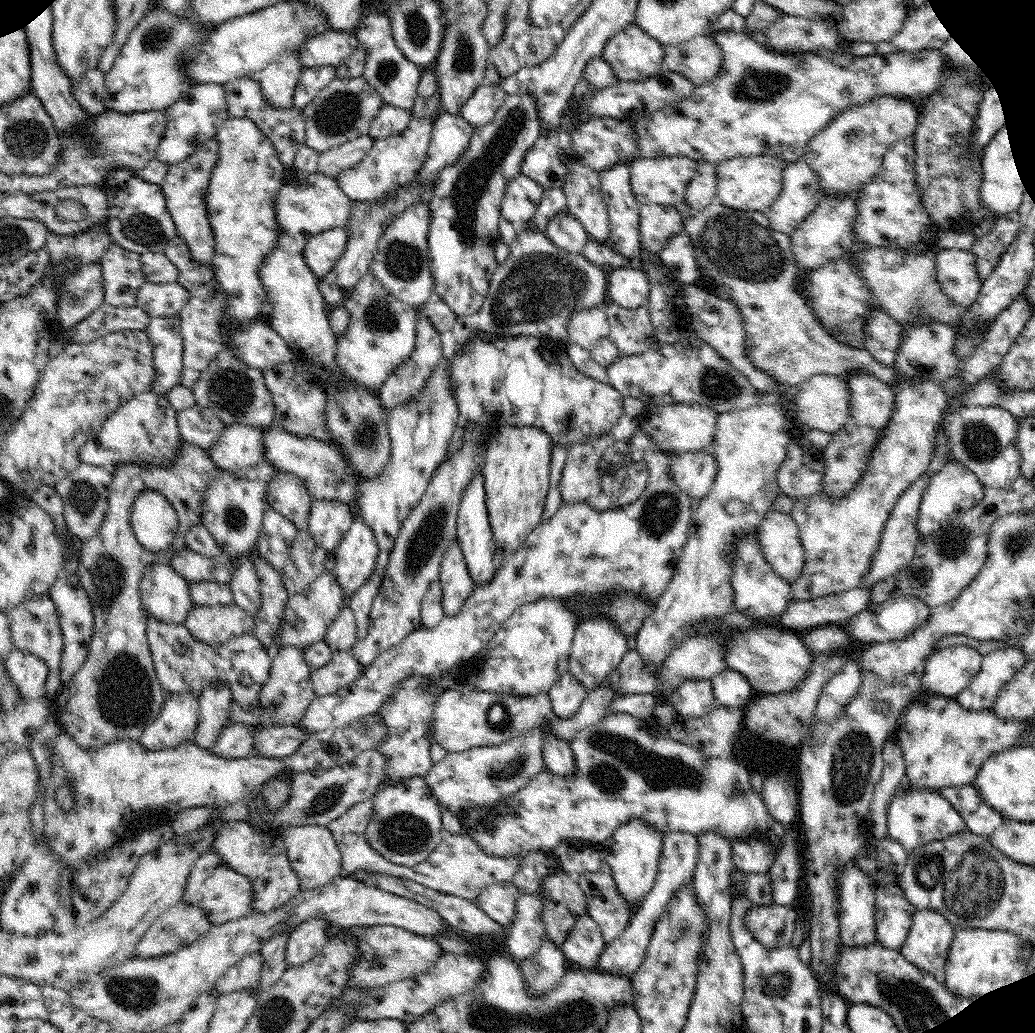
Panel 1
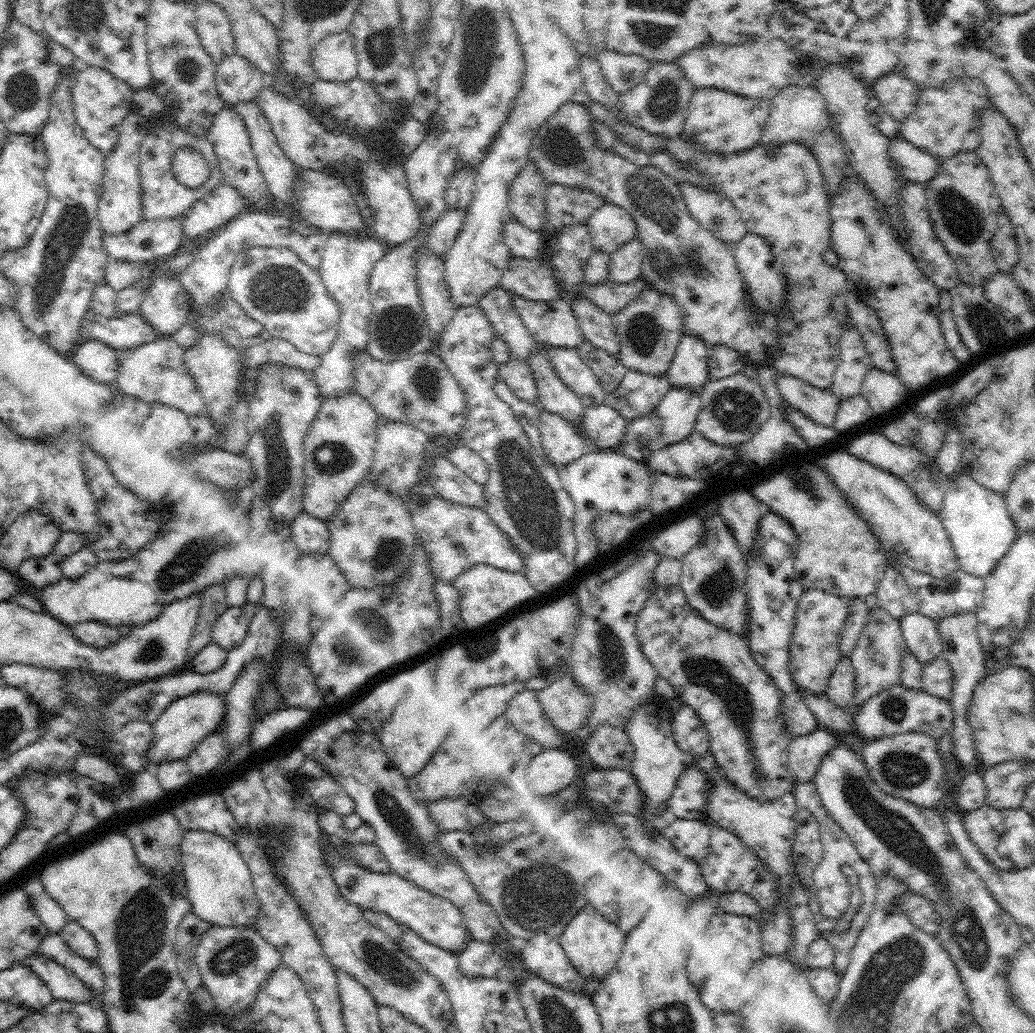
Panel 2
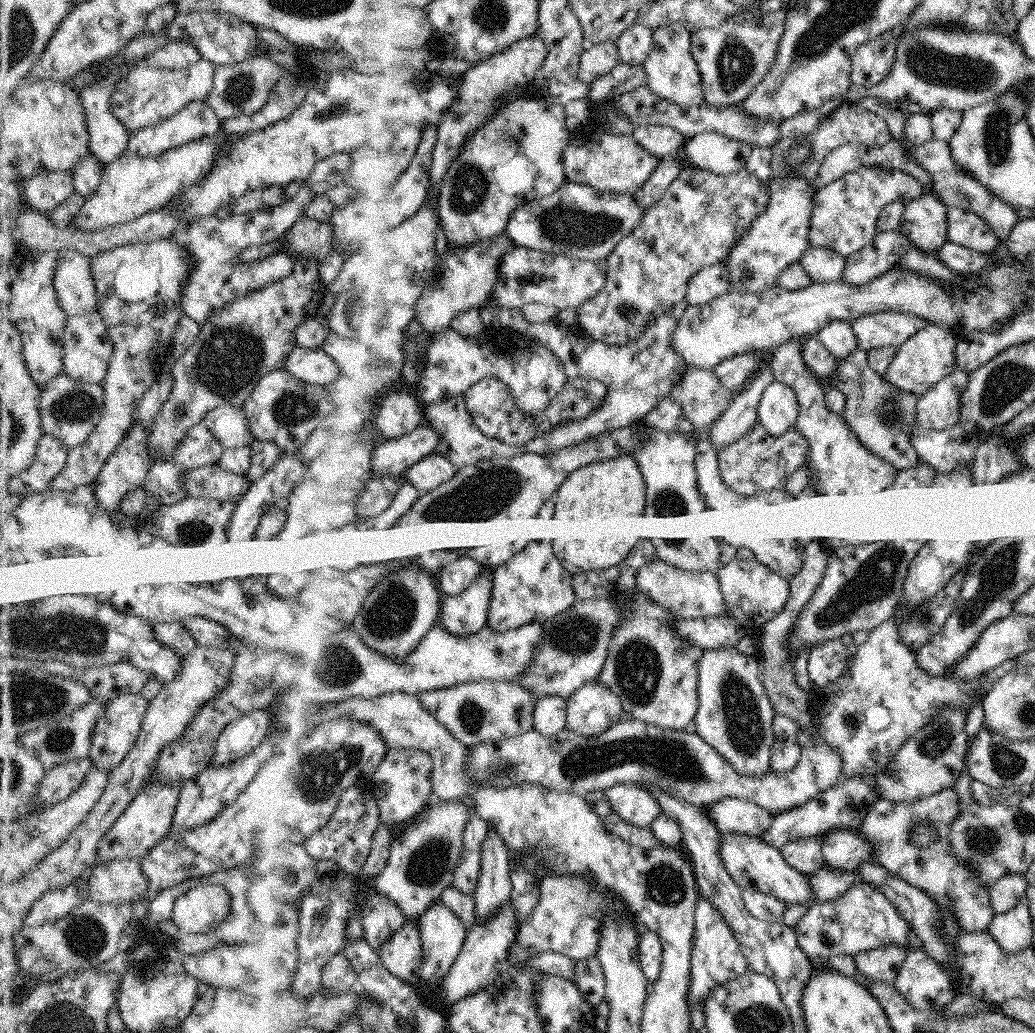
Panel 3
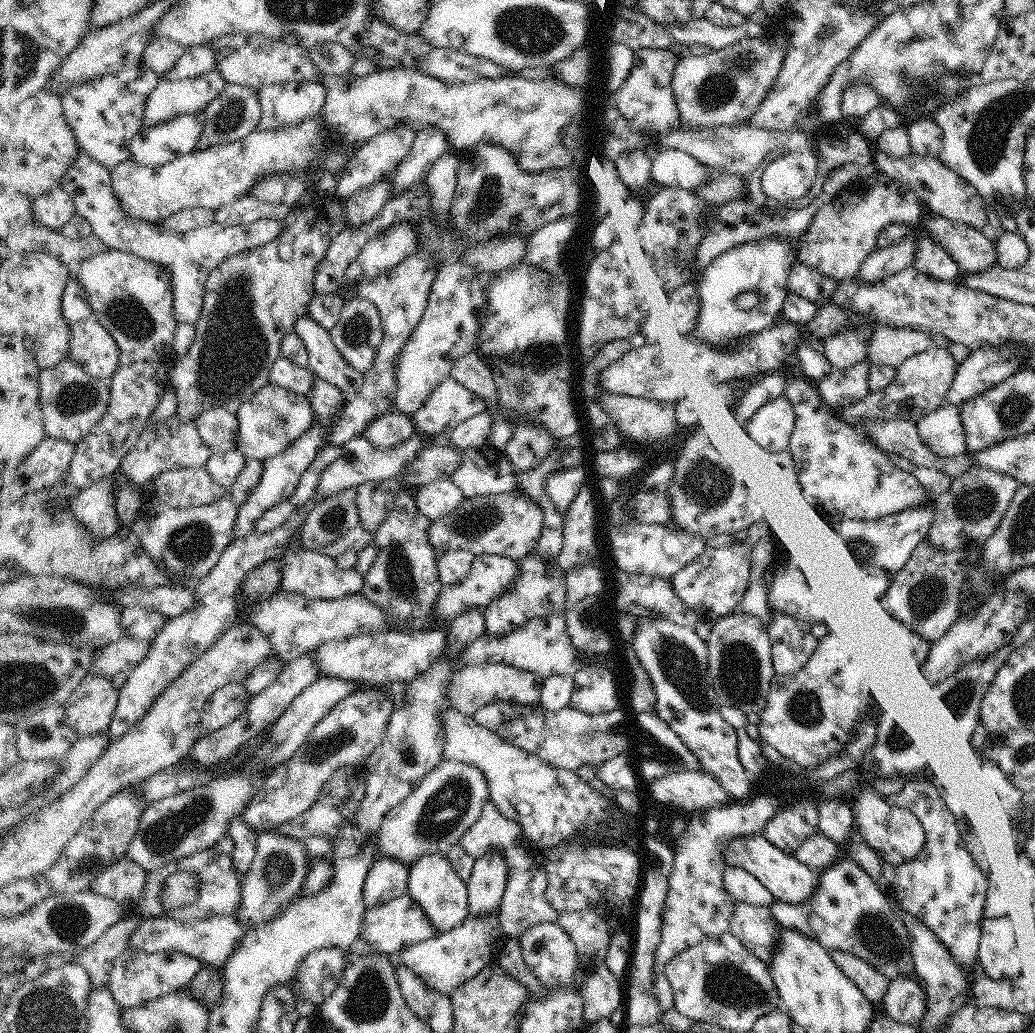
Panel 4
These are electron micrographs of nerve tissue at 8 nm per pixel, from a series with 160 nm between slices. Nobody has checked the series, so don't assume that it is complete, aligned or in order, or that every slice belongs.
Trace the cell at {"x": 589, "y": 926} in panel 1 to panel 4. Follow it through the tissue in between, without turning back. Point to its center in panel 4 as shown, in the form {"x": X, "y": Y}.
{"x": 395, "y": 926}

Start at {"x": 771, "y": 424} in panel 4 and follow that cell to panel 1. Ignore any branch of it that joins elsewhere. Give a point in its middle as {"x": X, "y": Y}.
{"x": 629, "y": 287}

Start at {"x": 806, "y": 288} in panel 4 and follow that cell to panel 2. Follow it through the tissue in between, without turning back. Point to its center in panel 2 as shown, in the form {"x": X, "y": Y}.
{"x": 690, "y": 837}

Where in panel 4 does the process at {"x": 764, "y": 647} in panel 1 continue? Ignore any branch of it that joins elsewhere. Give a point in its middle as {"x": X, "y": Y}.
{"x": 784, "y": 875}

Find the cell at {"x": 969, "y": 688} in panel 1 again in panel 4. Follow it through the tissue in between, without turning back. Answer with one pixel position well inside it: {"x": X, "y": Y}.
{"x": 870, "y": 981}

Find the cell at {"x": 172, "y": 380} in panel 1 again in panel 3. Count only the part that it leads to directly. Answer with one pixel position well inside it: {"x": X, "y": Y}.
{"x": 355, "y": 224}

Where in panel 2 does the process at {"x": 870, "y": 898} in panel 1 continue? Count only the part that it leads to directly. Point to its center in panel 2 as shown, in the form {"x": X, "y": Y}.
{"x": 4, "y": 634}

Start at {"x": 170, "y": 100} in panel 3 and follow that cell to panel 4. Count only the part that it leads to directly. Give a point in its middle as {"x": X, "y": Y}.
{"x": 170, "y": 100}

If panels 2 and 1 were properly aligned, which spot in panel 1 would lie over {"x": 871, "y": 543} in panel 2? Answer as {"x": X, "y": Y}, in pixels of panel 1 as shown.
{"x": 263, "y": 185}

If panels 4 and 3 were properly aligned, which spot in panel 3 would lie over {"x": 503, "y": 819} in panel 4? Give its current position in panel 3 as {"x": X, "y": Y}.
{"x": 495, "y": 850}

